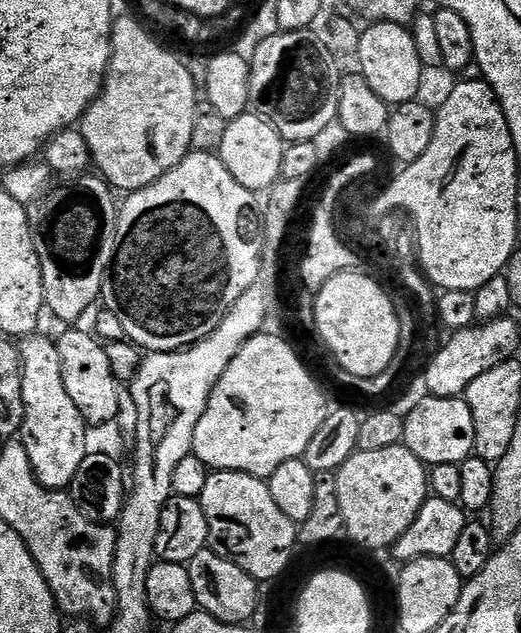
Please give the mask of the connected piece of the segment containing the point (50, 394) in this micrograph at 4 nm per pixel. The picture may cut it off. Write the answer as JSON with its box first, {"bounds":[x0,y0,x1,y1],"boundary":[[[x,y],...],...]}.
{"bounds":[18,336,88,491],"boundary":[[[42,336],[23,337],[18,345],[18,354],[22,360],[22,394],[24,395],[24,415],[26,416],[20,440],[28,451],[28,459],[32,463],[34,474],[39,483],[46,489],[66,491],[69,490],[72,483],[72,475],[76,475],[76,467],[80,467],[80,463],[84,463],[86,458],[88,426],[80,415],[80,411],[76,411],[76,403],[72,403],[68,391],[64,391],[64,375],[60,367],[60,351],[57,344]]]}

